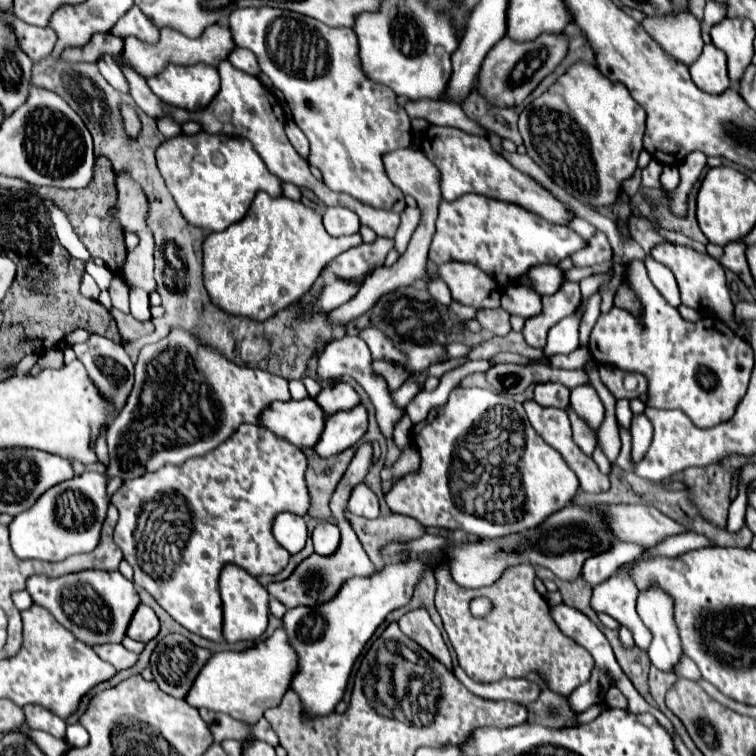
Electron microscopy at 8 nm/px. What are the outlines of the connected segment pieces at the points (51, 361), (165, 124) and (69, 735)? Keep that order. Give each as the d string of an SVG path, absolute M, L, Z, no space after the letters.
M47 350L47 354L43 354L39 358L39 362L31 368L29 374L35 376L35 374L39 374L45 368L59 368L59 366L63 366L63 352L61 350Z
M169 116L157 118L155 122L157 122L159 132L161 132L165 138L173 138L173 136L179 136L179 134L181 134L181 126L179 126L173 118L169 118Z
M75 723L67 726L65 740L70 747L81 748L89 743L90 737L79 723Z

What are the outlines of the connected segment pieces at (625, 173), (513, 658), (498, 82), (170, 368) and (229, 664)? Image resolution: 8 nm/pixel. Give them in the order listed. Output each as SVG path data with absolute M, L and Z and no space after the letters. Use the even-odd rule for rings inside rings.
M579 62L521 112L519 132L529 158L539 164L557 186L575 196L575 200L599 208L613 206L619 198L621 184L637 170L637 158L643 150L643 120L643 108L631 100L631 94L623 84L611 84L611 80L597 72L595 66Z
M445 564L435 568L435 580L437 612L443 618L445 632L459 656L461 668L473 680L497 682L503 678L523 678L527 672L535 670L545 678L553 692L569 696L571 690L591 678L591 654L559 630L549 614L549 604L533 588L535 572L529 564L509 568L495 584L479 590L459 588L449 578ZM477 596L485 596L493 604L493 610L483 618L475 618L469 610L469 602Z
M541 34L527 42L517 42L505 36L489 50L481 66L479 92L497 106L517 106L539 86L545 76L549 76L561 64L561 60L567 56L567 48L567 34Z
M175 326L167 338L145 346L139 354L133 390L107 430L111 462L105 474L131 480L143 470L159 470L165 462L183 464L187 458L203 456L241 424L259 424L261 412L271 402L289 398L287 380L261 368L237 366L203 338Z
M277 628L271 638L245 652L213 654L191 686L187 702L195 708L209 708L229 714L239 722L255 724L267 708L281 704L283 694L291 688L291 682L297 674L297 662L297 652L293 650L285 628Z

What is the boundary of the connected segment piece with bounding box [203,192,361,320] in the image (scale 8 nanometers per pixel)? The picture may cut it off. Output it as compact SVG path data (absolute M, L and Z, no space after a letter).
M257 192L247 216L241 222L229 226L223 232L207 234L203 242L203 282L211 300L215 300L215 304L219 304L219 308L229 314L247 316L253 320L267 320L279 310L285 310L301 300L335 256L361 244L359 234L339 238L329 236L321 218L323 216L319 210L305 206L303 202L295 202L285 196L271 198L265 192Z

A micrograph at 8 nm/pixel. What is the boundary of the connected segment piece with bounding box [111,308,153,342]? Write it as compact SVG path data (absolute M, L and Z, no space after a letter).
M111 310L115 322L117 322L117 328L119 328L119 334L125 338L125 340L137 340L145 334L151 334L153 332L153 324L151 322L139 322L135 320L131 314L123 314L119 310Z

